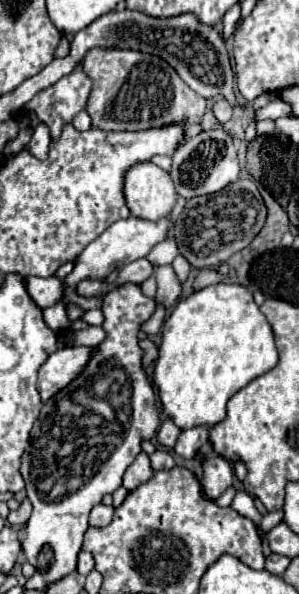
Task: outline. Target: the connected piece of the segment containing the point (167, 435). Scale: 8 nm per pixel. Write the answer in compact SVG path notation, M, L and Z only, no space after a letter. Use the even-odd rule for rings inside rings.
M167 418L157 430L157 440L161 446L173 448L173 442L177 442L177 434L181 434L181 430L177 430L177 426L173 426L173 422L169 422Z

